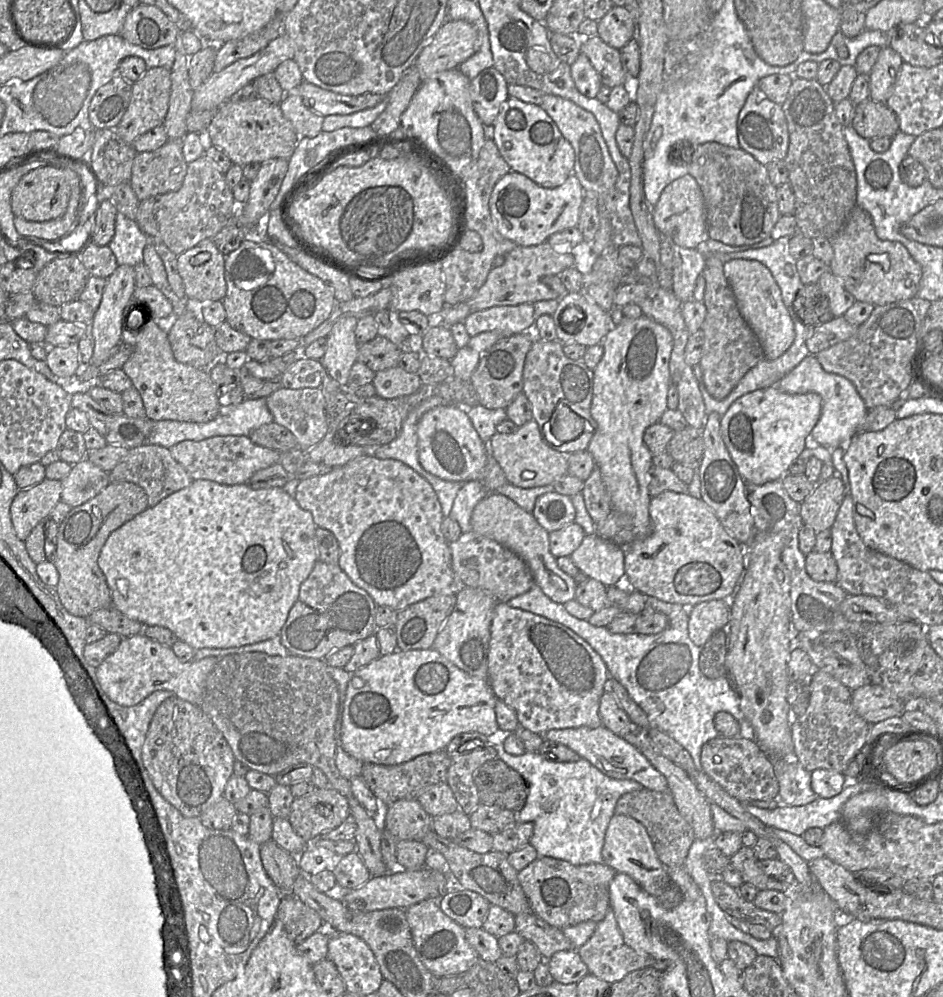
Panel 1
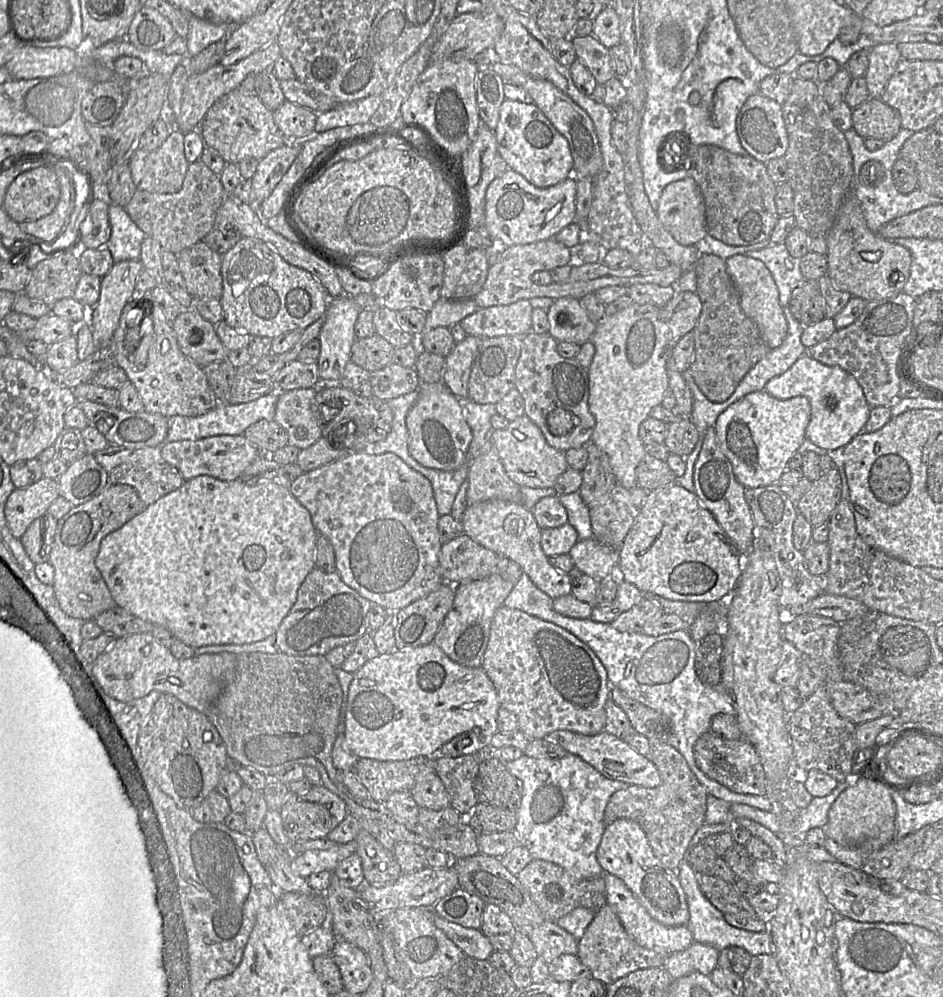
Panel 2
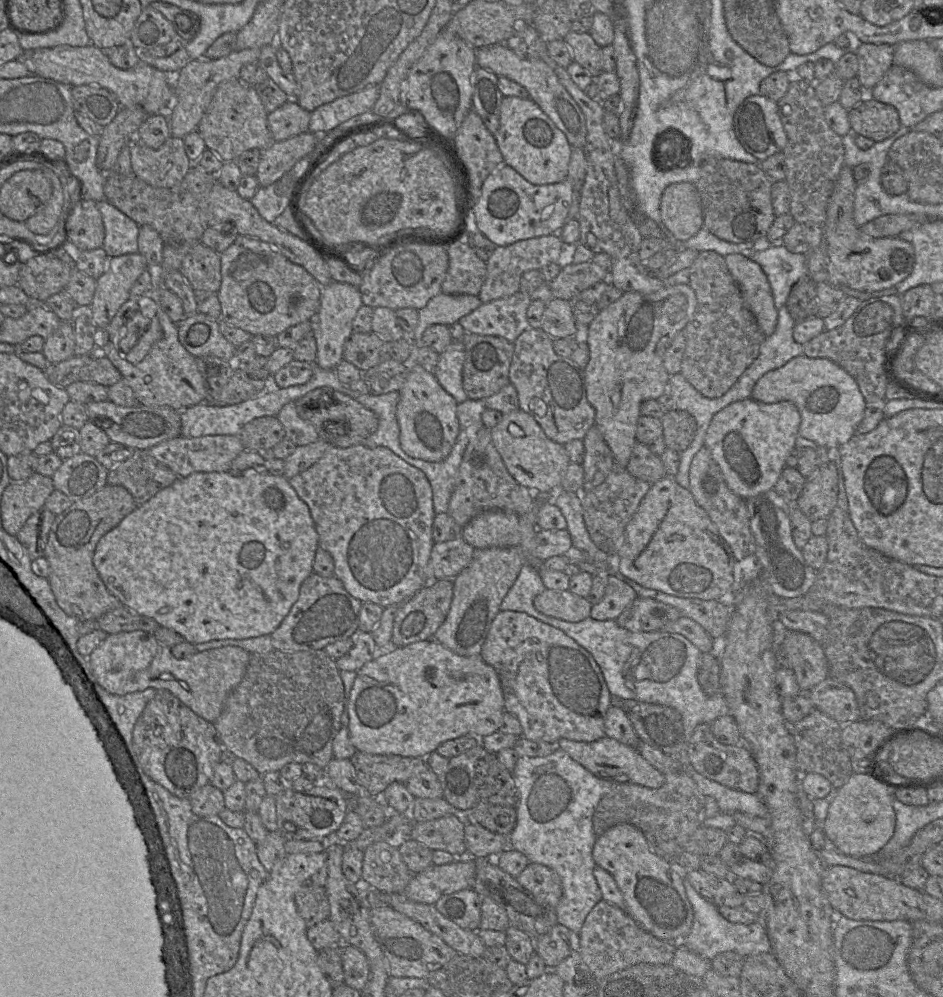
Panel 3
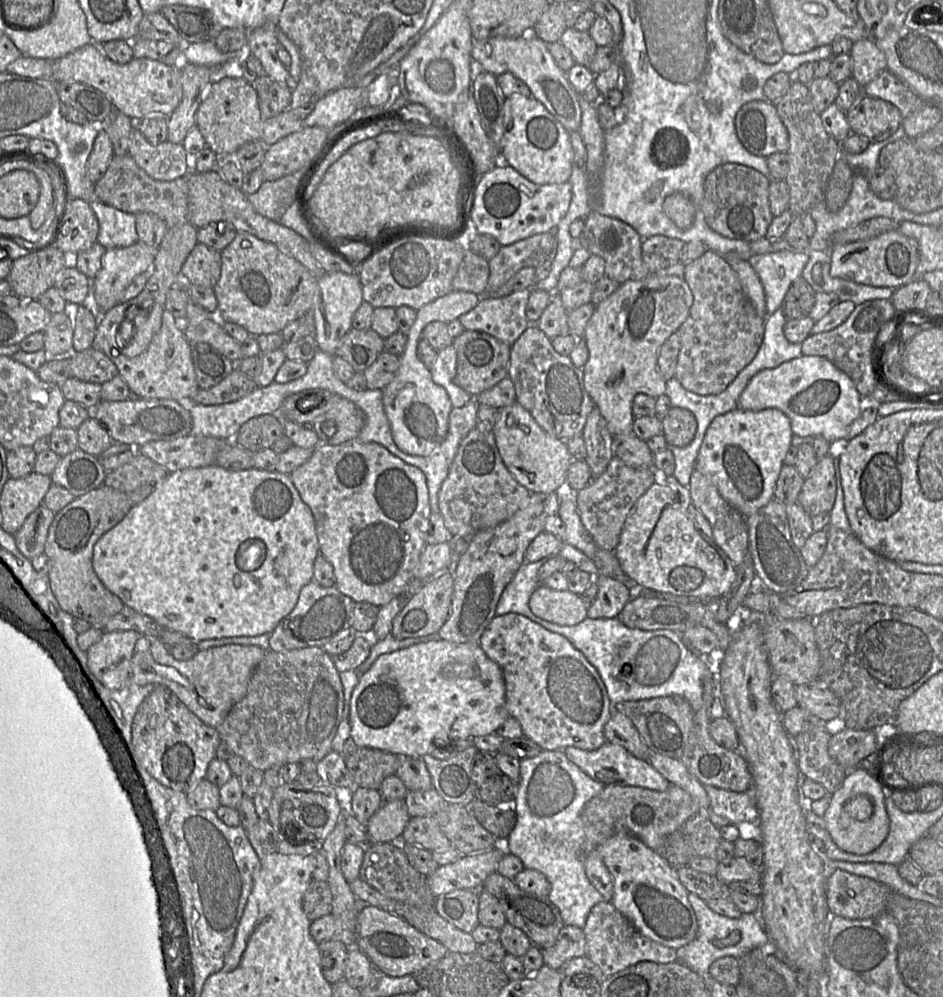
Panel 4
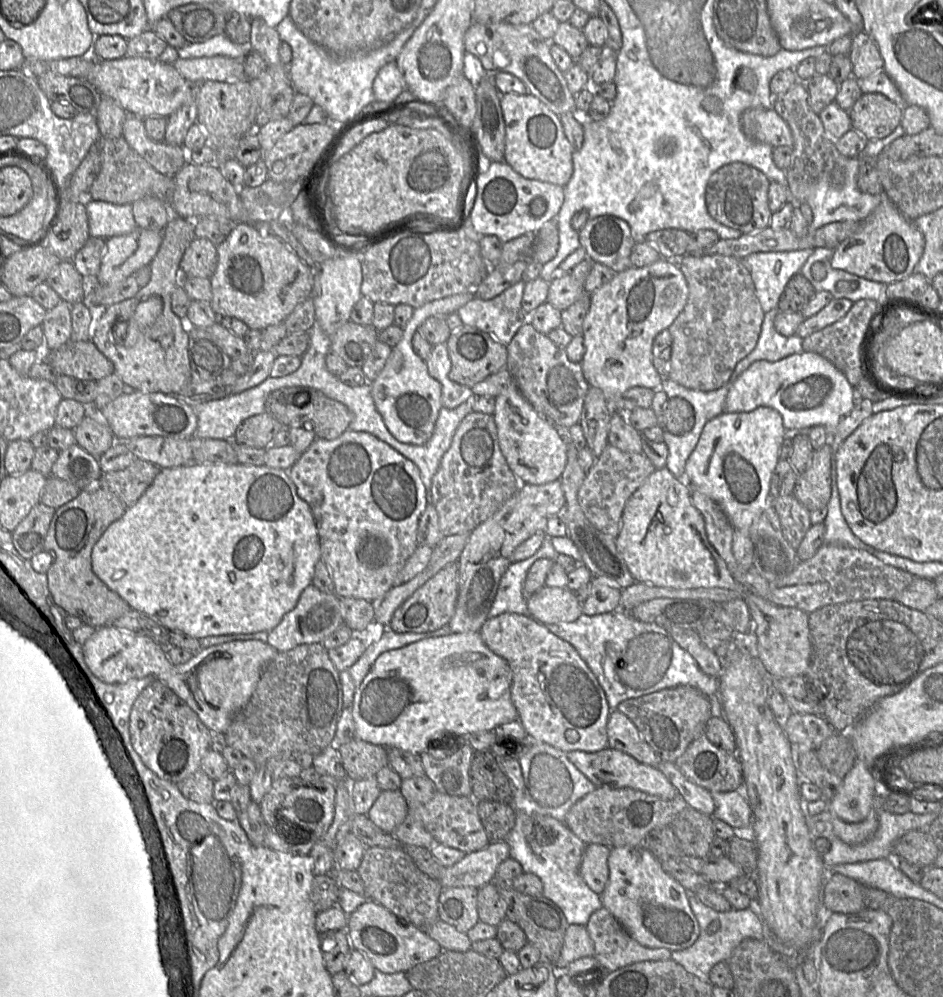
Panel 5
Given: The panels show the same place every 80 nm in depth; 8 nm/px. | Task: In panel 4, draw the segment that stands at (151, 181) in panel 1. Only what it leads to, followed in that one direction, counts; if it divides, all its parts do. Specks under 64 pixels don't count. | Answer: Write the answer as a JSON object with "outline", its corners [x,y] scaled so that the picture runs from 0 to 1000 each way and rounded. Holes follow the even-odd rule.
{"outline":[[[144,126],[139,131],[137,155],[164,181],[182,182],[206,171],[194,144],[176,140],[162,145]]]}

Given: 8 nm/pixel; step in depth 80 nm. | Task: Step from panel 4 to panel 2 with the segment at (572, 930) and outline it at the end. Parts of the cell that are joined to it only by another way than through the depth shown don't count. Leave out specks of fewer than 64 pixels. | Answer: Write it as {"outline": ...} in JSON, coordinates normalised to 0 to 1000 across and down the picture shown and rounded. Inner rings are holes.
{"outline":[[[578,924],[565,932],[552,932],[564,944],[571,960],[585,966],[597,957],[612,958],[613,943],[591,925]]]}

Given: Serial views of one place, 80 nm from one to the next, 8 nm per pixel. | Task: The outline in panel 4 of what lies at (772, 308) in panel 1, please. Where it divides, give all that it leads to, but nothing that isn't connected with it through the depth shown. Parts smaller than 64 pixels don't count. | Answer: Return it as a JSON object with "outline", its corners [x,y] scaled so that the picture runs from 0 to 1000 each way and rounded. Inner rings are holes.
{"outline":[[[782,254],[769,256],[768,259],[782,274],[787,290],[803,315],[812,320],[814,314],[810,289],[799,268],[792,261],[784,259]]]}

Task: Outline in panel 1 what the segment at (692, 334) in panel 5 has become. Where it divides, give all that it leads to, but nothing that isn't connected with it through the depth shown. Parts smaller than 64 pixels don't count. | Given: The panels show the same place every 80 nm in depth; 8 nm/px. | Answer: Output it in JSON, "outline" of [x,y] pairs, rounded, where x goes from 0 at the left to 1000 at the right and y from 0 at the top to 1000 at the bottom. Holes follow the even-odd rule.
{"outline":[[[751,258],[744,276],[749,284],[745,299],[749,318],[743,327],[748,342],[741,367],[752,395],[767,401],[787,378],[810,359],[810,352],[783,310],[777,291],[768,276],[768,265],[759,258]]]}

